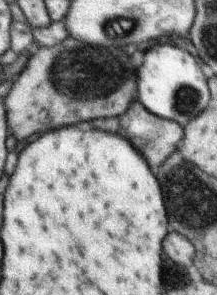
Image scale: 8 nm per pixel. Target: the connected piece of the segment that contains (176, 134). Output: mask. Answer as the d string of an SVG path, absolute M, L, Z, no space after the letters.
M133 101L121 116L109 117L108 119L95 120L95 128L105 132L115 132L123 138L127 138L149 162L151 168L161 166L169 154L178 150L184 137L184 127L174 120L164 119L149 112L139 101Z

